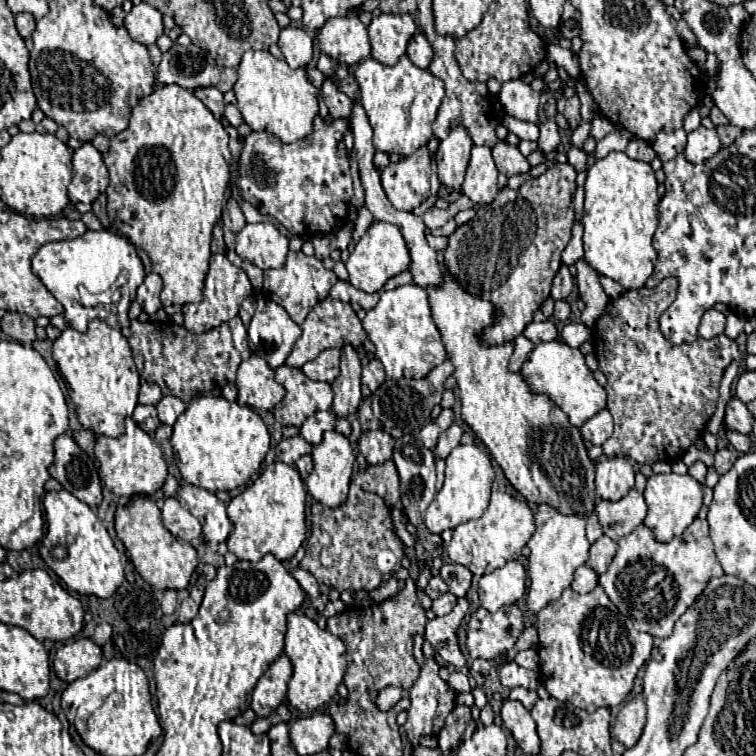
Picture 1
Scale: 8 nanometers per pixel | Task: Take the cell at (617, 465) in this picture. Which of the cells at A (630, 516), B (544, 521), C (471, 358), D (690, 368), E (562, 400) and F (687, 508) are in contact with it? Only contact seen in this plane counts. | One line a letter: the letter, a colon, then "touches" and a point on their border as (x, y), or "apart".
A: touches (617, 499)
B: apart
C: touches (594, 479)
D: touches (619, 455)
E: apart
F: touches (635, 477)

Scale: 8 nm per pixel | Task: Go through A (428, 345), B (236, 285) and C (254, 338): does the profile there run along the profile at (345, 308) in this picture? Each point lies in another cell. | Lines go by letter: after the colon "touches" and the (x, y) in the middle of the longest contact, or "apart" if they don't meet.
A: touches (364, 329)
B: apart
C: touches (293, 345)

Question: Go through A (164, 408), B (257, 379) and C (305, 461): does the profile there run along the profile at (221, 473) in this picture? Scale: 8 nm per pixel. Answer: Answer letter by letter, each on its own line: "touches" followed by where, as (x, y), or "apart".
A: touches (179, 415)
B: touches (245, 405)
C: apart

